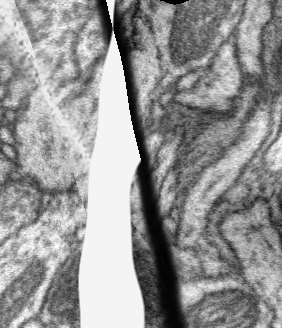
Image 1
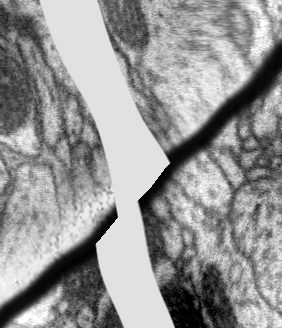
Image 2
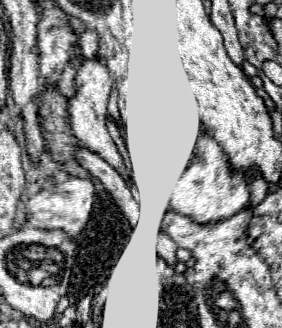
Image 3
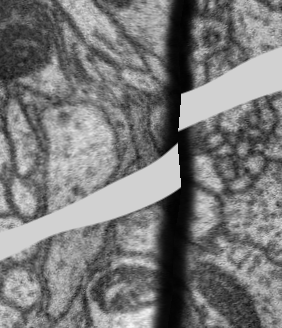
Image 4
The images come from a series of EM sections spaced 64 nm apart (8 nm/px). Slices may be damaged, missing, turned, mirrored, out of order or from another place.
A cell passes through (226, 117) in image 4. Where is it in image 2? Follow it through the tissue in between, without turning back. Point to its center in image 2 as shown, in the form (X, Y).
(265, 122)

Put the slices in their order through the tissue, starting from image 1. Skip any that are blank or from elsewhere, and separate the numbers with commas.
1, 3, 2, 4

